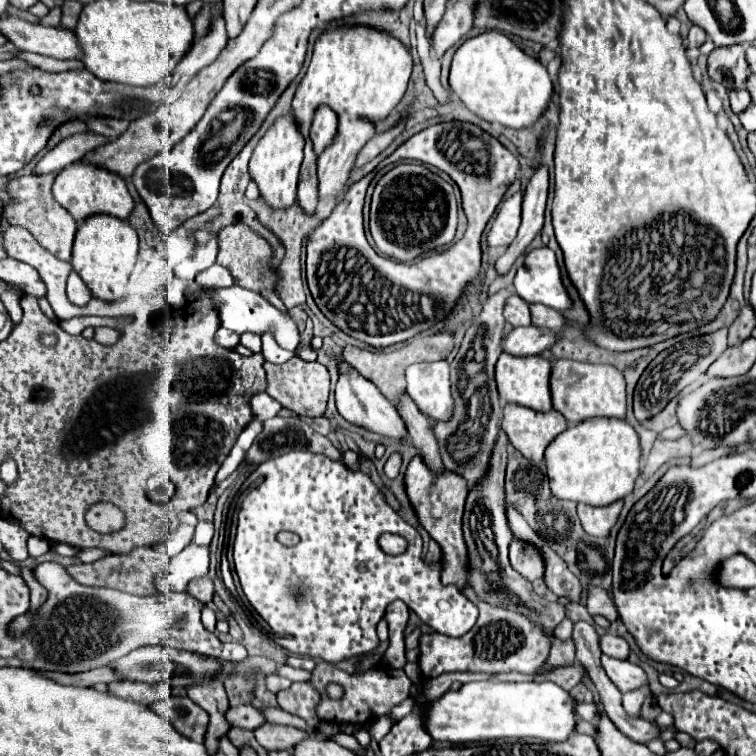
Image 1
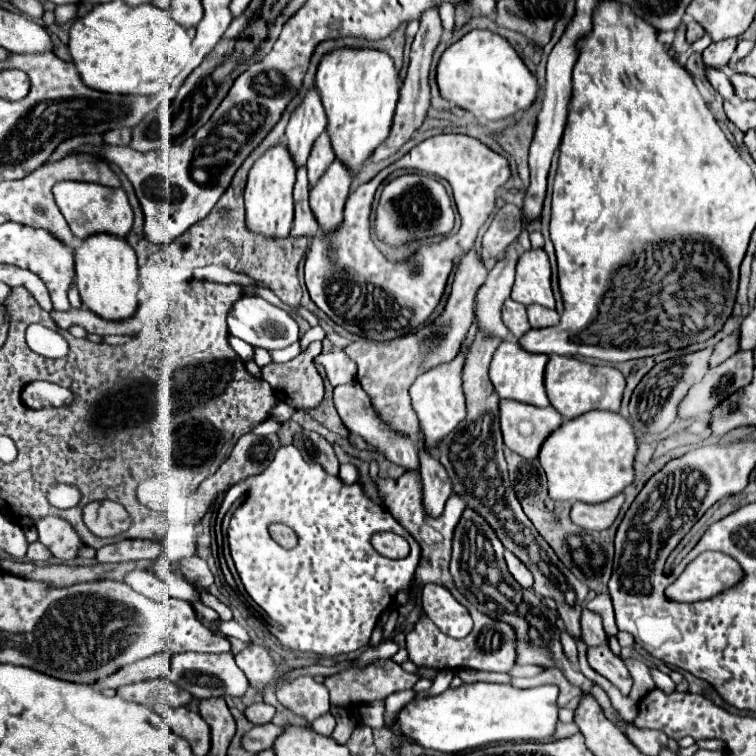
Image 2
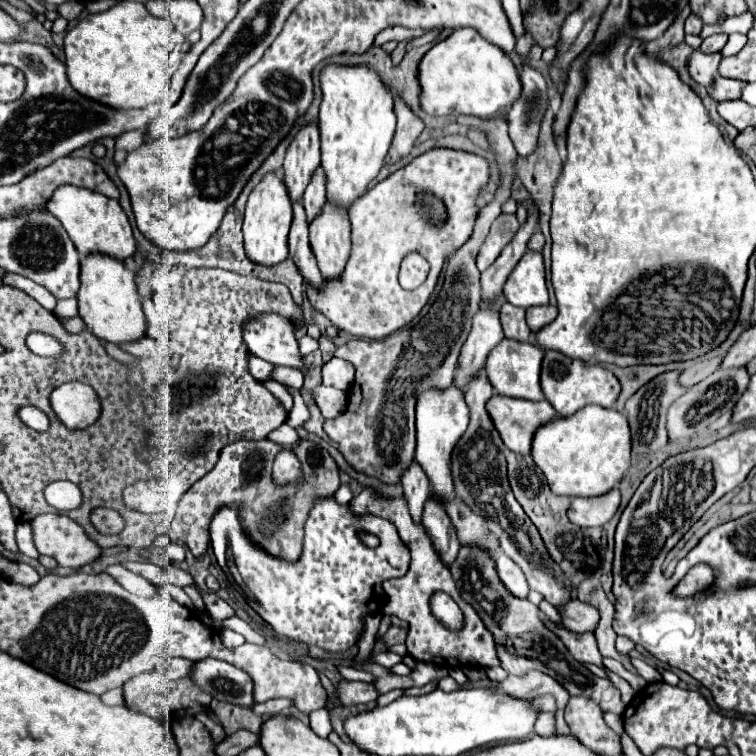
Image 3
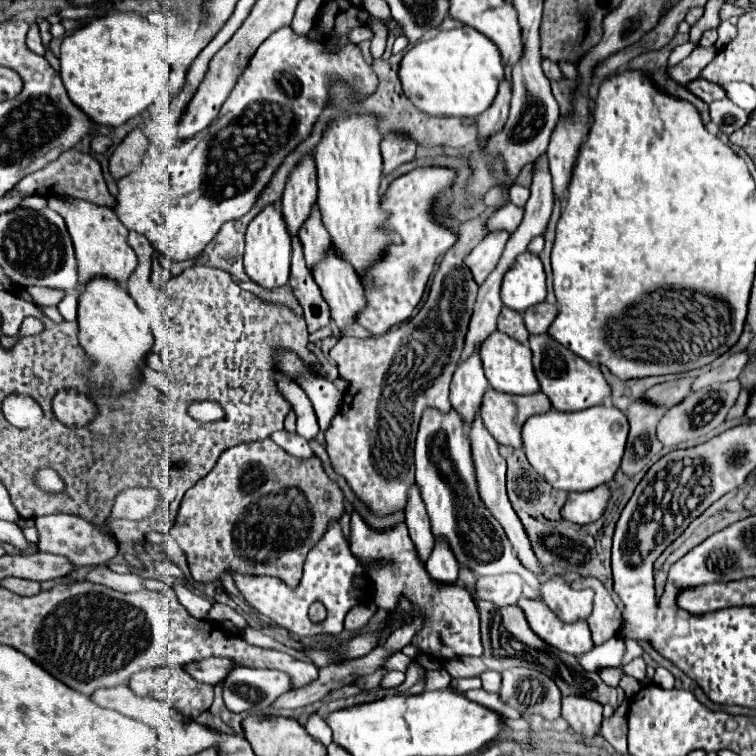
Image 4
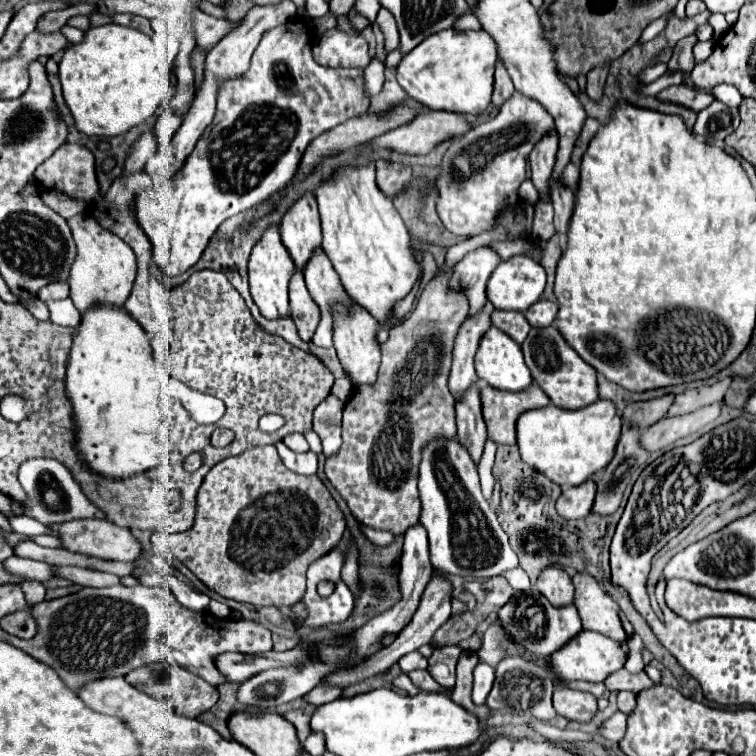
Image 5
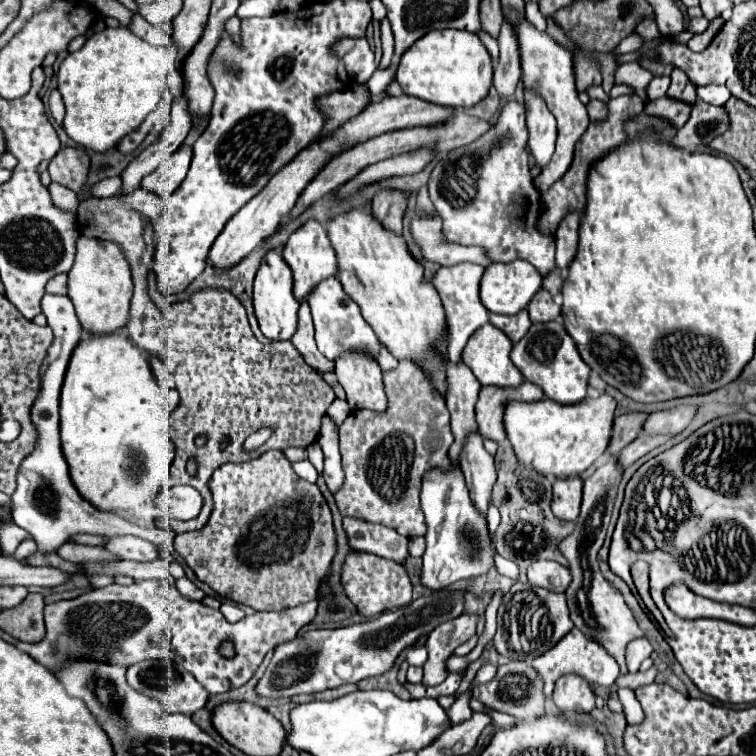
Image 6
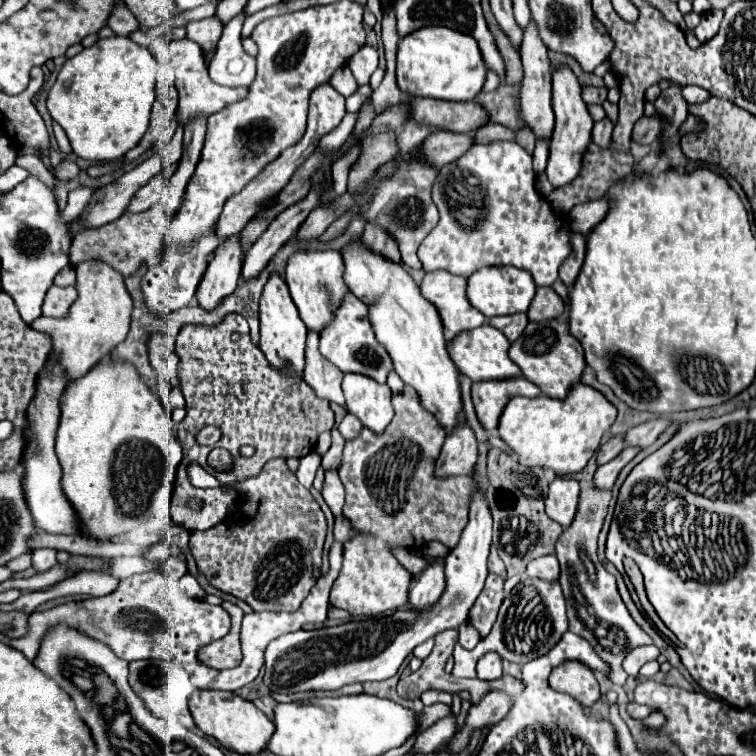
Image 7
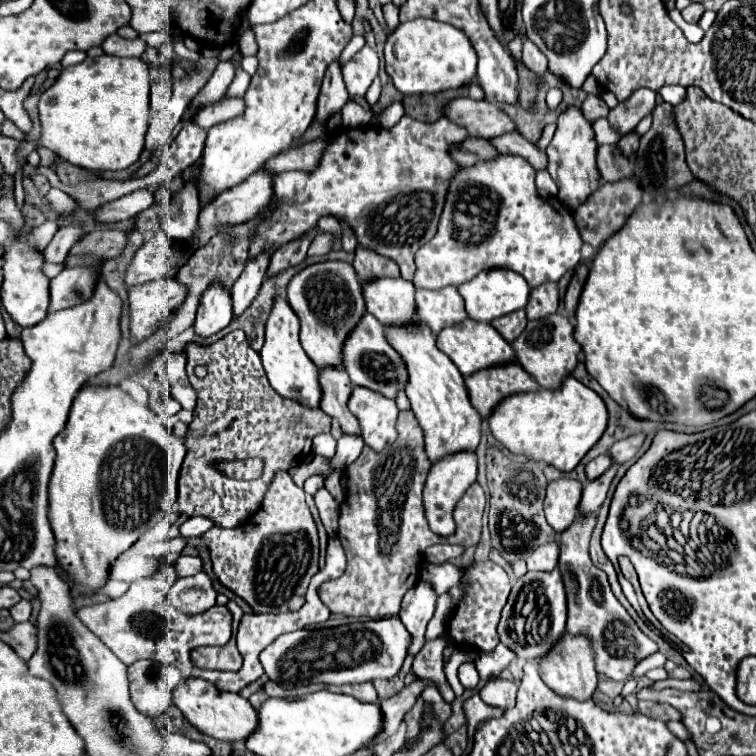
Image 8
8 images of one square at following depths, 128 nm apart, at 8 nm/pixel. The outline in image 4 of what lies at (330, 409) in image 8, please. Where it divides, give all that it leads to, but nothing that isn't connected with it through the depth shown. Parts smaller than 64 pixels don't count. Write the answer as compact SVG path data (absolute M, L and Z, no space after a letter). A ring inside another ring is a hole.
M298 238L292 240L292 272L290 272L290 286L296 300L302 306L304 320L308 324L308 332L316 332L330 322L330 308L324 302L318 284L314 282L312 274L306 268L302 244Z

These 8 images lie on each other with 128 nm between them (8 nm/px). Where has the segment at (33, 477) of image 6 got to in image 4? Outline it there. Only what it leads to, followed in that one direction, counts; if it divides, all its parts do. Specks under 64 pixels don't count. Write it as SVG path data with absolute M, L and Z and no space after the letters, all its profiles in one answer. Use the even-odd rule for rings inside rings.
M68 292L62 298L62 302L58 304L58 310L60 310L60 314L62 314L64 320L74 322L76 320L76 310L78 310L78 296L74 292ZM40 468L40 470L36 470L34 484L42 492L48 492L48 494L60 494L60 492L64 492L64 480L60 480L60 476L52 468Z

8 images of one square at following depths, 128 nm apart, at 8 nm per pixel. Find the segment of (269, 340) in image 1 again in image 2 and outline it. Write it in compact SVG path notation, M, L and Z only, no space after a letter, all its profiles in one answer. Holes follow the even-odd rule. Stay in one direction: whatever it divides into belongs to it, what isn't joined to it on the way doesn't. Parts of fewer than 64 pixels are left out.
M296 342L296 344L292 344L292 346L284 348L284 350L274 350L274 352L270 352L270 354L272 354L274 362L288 362L288 360L296 358L300 352L302 352L302 350L300 350L300 344Z

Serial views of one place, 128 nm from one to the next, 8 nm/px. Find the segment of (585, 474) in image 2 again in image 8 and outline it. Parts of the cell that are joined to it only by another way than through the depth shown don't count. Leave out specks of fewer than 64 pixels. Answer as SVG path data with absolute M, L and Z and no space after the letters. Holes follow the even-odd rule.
M568 376L560 390L536 390L506 396L492 410L488 424L492 436L512 454L526 454L532 460L542 460L562 472L570 472L604 434L608 412L594 390Z

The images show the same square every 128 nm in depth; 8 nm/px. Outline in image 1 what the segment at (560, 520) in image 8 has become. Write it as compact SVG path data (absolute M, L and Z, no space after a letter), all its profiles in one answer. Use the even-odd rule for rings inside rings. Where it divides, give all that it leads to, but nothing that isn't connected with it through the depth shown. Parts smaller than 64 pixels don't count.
M622 500L616 504L608 504L604 508L594 508L588 504L578 504L578 516L582 528L592 536L608 536L610 528L616 524L622 510Z

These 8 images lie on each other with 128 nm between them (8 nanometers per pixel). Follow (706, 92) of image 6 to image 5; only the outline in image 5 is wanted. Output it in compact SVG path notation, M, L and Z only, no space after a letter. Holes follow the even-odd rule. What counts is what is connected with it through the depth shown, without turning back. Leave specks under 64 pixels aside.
M718 84L716 88L712 88L712 96L714 96L716 100L732 106L732 108L740 106L740 102L742 102L740 92L738 92L734 86L730 86L730 84Z

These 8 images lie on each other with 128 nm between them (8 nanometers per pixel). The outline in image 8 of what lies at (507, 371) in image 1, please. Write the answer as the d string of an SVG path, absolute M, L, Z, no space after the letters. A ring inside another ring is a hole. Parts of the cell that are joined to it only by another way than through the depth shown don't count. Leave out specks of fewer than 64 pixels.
M462 320L460 324L452 328L444 328L444 332L438 332L436 336L436 346L448 354L448 358L456 364L460 374L466 378L478 370L506 364L514 360L514 350L512 346L486 322L474 322L474 320Z

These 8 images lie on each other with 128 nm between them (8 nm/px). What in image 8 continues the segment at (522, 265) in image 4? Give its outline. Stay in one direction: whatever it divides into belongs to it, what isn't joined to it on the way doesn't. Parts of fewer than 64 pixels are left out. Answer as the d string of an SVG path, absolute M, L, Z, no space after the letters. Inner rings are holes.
M488 270L488 272L480 272L476 278L472 278L470 282L464 282L458 286L460 296L466 302L466 312L468 318L478 320L478 322L492 322L494 318L500 318L504 314L510 314L514 310L520 310L526 306L528 296L530 296L530 286L522 280L520 274L512 272L512 270Z

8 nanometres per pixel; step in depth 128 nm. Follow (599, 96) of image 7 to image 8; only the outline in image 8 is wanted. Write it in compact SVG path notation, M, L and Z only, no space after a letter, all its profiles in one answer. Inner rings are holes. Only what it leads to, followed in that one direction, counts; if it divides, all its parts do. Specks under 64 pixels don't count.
M588 96L582 104L582 114L586 120L590 120L590 124L594 124L598 118L606 118L608 112L610 108L598 96Z

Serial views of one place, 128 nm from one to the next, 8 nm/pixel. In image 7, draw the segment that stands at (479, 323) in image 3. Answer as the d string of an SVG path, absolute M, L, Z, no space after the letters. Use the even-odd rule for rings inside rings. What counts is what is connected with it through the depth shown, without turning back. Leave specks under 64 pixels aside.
M480 488L472 496L470 520L460 536L460 544L446 556L444 574L446 590L442 598L424 612L410 612L406 608L396 610L392 616L366 618L358 622L346 622L334 628L320 630L296 630L272 640L264 652L266 674L264 684L270 692L304 692L304 690L338 690L344 684L388 680L402 666L404 658L424 640L444 632L456 630L468 618L468 610L484 588L488 576L486 560L492 540L492 516L484 502Z

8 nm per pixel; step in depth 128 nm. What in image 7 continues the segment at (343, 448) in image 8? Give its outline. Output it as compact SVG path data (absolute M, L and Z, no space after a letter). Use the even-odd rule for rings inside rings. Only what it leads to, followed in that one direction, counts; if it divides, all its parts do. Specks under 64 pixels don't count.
M346 414L346 416L344 416L344 420L340 422L338 430L341 432L345 441L354 440L354 438L360 434L362 424L360 424L360 420L356 420L356 416Z

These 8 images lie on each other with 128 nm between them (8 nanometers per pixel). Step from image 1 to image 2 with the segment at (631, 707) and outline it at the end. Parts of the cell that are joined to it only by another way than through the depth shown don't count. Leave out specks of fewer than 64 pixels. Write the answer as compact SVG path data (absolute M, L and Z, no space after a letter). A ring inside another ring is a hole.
M626 658L624 664L626 664L626 668L628 668L628 672L632 674L632 680L634 680L630 698L634 702L638 702L638 700L642 700L654 688L654 680L652 680L652 676L648 672L648 666L644 662L634 660L634 658Z

